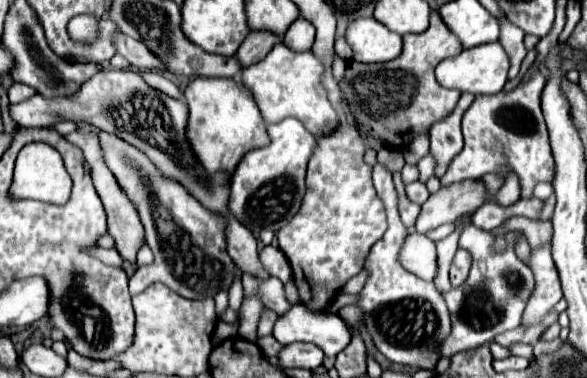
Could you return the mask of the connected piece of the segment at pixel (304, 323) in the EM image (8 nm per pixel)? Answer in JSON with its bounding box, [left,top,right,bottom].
[273,304,351,358]

